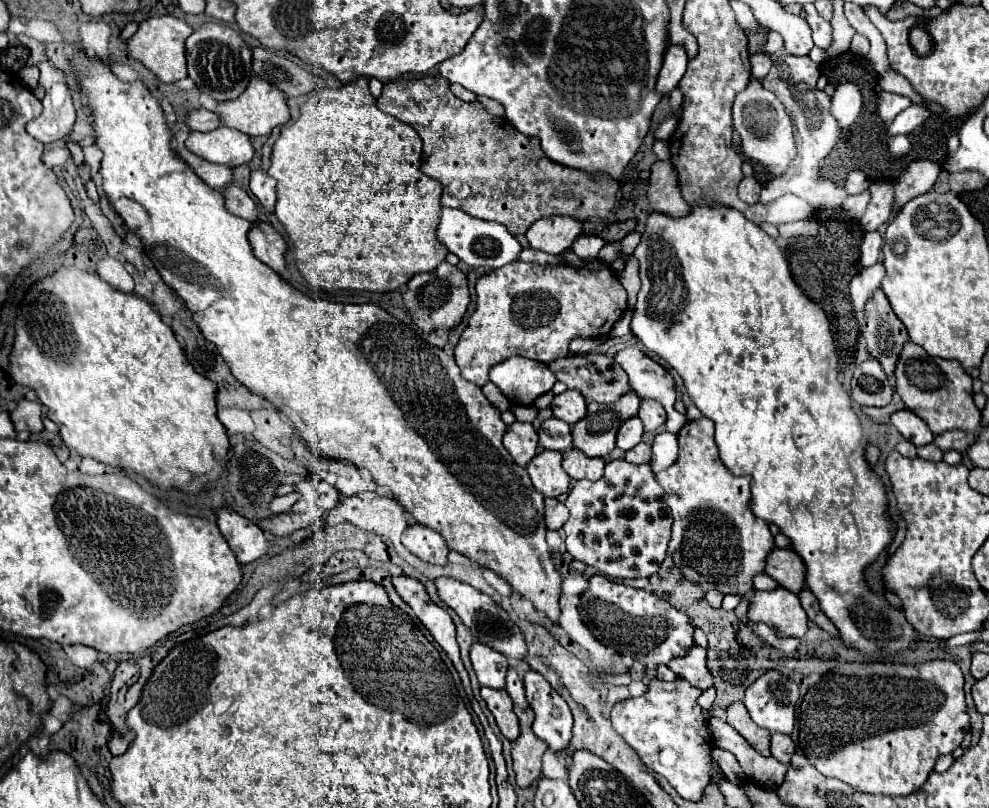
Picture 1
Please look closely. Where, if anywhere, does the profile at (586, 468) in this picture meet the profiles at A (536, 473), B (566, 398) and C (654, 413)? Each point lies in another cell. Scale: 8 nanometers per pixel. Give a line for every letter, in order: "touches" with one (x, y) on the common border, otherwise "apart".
A: touches (563, 468)
B: apart
C: apart

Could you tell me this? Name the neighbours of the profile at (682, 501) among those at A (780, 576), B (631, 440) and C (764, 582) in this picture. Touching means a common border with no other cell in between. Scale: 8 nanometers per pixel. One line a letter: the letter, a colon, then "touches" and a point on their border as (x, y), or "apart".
A: touches (766, 558)
B: apart
C: touches (752, 579)

